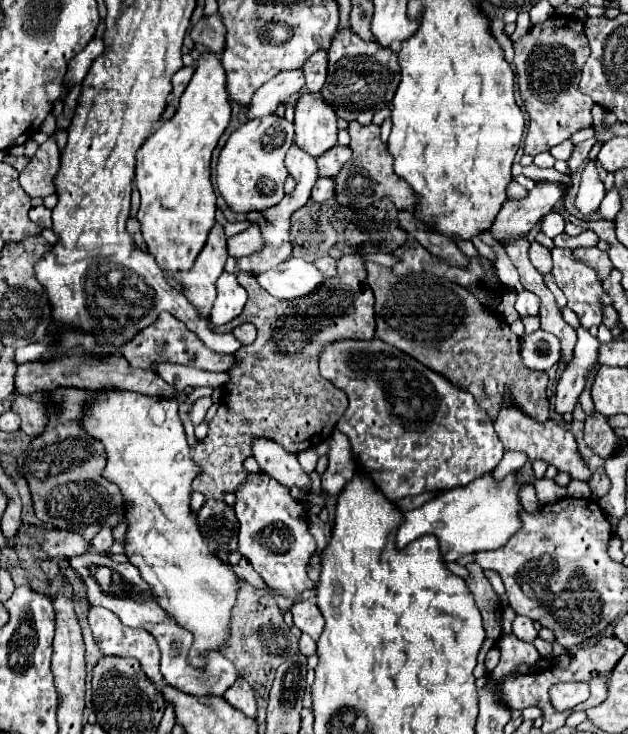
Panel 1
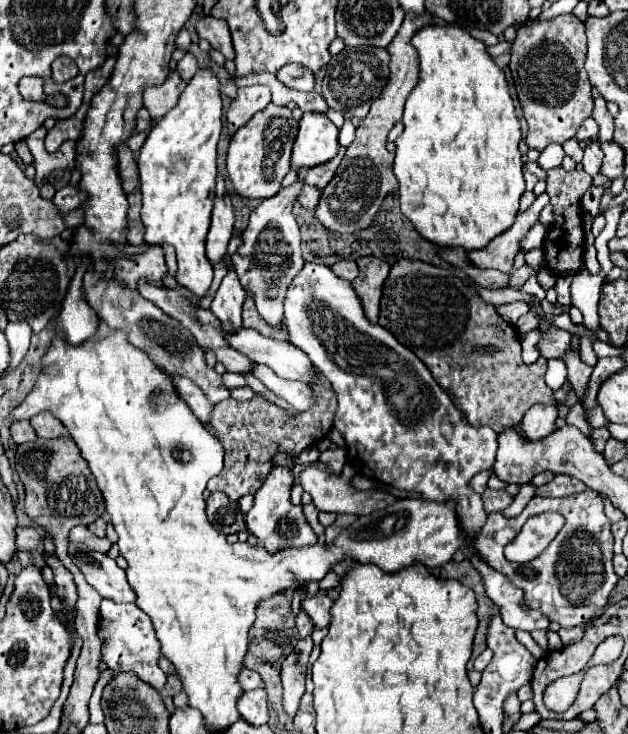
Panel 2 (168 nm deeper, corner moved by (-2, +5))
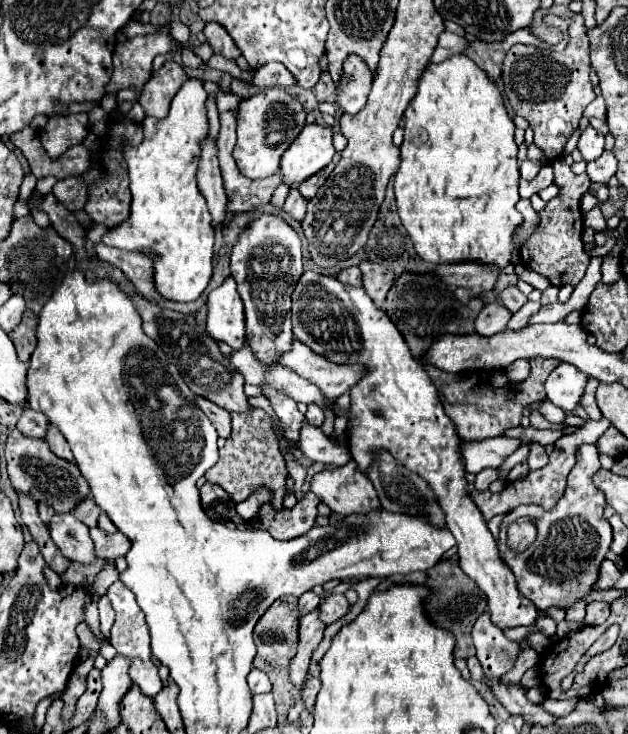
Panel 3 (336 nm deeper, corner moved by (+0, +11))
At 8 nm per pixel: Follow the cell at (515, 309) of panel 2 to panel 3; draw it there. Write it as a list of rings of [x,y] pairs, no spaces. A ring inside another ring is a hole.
[[[498,302],[486,304],[476,318],[476,332],[482,336],[498,334],[498,332],[506,330],[510,318],[512,318],[512,312],[506,306],[502,306]]]

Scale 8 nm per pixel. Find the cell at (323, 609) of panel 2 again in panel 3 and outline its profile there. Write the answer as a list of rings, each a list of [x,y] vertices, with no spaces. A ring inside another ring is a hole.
[[[330,594],[320,602],[318,612],[324,624],[332,624],[348,612],[348,600],[344,594]]]

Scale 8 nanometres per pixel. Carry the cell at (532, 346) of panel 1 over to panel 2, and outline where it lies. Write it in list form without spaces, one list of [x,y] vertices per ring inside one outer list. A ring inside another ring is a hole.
[[[548,360],[548,372],[546,372],[546,384],[552,390],[560,390],[568,382],[566,364],[562,360]]]

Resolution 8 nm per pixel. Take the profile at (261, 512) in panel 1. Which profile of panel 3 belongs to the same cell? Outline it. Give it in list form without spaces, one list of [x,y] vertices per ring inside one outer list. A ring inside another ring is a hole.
[[[308,492],[308,496],[302,502],[298,502],[292,510],[276,510],[270,502],[264,502],[258,510],[258,524],[266,528],[276,540],[292,540],[296,536],[306,534],[314,526],[318,502],[320,500],[312,492]]]

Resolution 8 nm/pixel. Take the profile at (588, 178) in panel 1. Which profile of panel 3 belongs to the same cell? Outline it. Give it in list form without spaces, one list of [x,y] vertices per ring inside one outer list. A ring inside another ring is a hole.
[[[588,126],[578,140],[578,150],[586,162],[600,158],[604,152],[604,134],[598,134],[592,126]]]

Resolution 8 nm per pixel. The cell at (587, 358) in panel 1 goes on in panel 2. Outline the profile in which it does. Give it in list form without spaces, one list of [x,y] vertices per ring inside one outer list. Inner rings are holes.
[[[532,406],[524,414],[518,430],[520,430],[524,440],[542,440],[544,436],[552,434],[554,422],[556,422],[556,408],[552,408],[552,406]]]

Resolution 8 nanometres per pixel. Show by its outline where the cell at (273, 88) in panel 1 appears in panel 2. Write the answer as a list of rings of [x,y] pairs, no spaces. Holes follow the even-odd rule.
[[[248,86],[238,88],[236,98],[232,100],[226,112],[226,126],[228,134],[232,136],[238,128],[242,128],[256,112],[264,110],[270,104],[270,90],[268,86]]]

